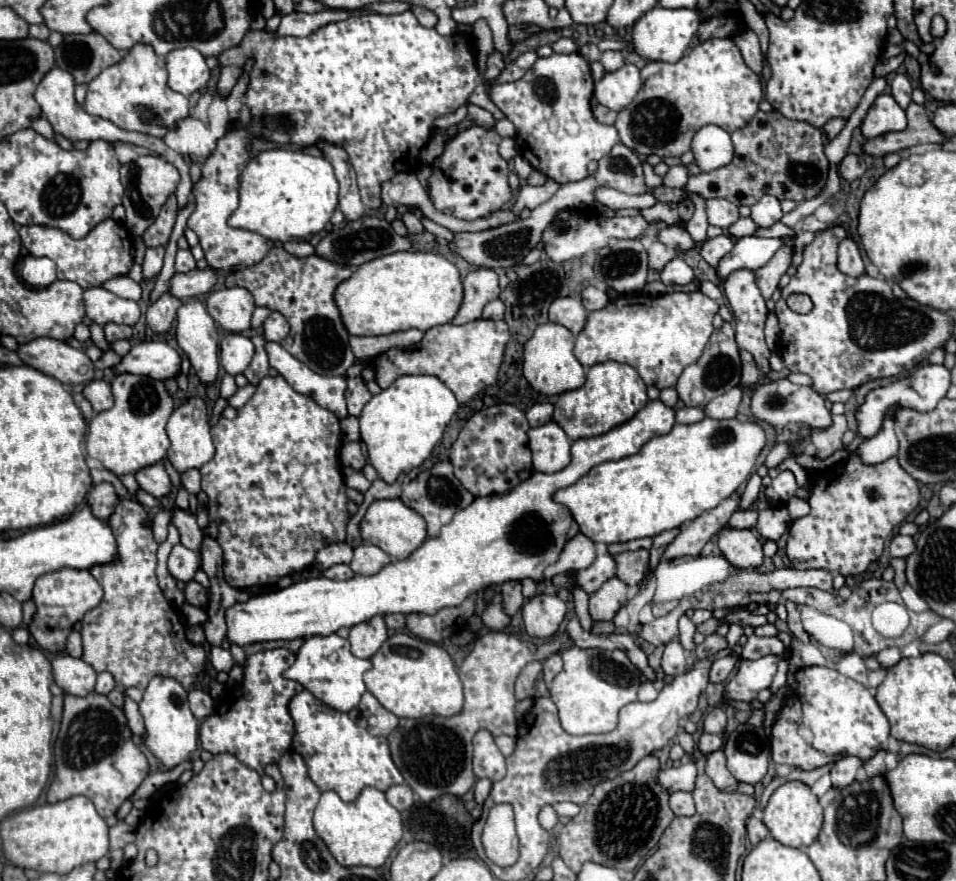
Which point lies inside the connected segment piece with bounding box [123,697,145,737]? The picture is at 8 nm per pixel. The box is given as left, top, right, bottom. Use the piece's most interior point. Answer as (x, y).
(132, 713)

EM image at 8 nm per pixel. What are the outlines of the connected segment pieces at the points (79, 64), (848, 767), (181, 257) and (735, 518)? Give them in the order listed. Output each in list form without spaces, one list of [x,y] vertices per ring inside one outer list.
[[[95,31],[87,35],[65,35],[65,41],[55,47],[57,67],[73,73],[75,83],[93,81],[103,69],[121,59],[123,53]]]
[[[843,757],[839,759],[833,767],[831,767],[831,781],[833,781],[833,787],[847,787],[855,781],[855,775],[857,775],[857,769],[861,767],[861,759],[857,757]]]
[[[179,249],[179,251],[177,251],[175,269],[177,269],[177,273],[187,273],[187,271],[195,269],[195,259],[193,259],[191,251],[187,251],[187,249],[185,249],[185,251],[183,251],[183,249]]]
[[[747,509],[747,511],[735,511],[729,519],[729,527],[733,529],[753,529],[757,525],[757,511]]]

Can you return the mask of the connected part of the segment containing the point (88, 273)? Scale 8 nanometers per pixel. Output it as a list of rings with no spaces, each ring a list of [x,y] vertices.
[[[111,217],[101,221],[81,239],[73,239],[65,231],[61,231],[57,227],[47,227],[47,225],[23,225],[23,227],[19,227],[19,235],[31,255],[49,257],[55,261],[57,279],[75,281],[83,289],[97,287],[97,285],[105,283],[107,279],[113,279],[119,275],[127,275],[127,271],[133,265],[133,257],[131,257],[133,237],[119,221],[115,221]]]

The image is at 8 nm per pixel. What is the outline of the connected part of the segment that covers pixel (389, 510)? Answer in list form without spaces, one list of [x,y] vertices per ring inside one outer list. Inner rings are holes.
[[[389,499],[373,501],[369,505],[363,521],[359,523],[359,529],[361,529],[361,539],[365,543],[381,547],[385,553],[389,553],[395,559],[409,557],[427,539],[423,517],[419,513],[415,513],[413,509],[409,509],[401,499],[397,499],[397,501],[389,501]]]

